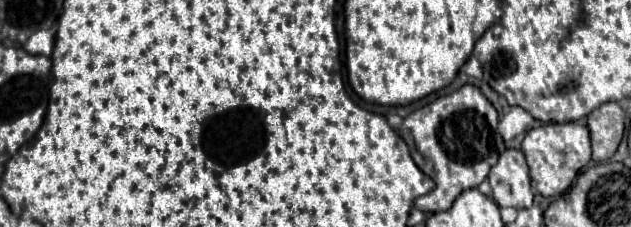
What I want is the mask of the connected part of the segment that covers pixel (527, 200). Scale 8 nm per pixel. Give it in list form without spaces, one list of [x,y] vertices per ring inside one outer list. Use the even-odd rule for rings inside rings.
[[[506,149],[498,163],[490,169],[488,181],[492,185],[492,197],[500,207],[528,209],[532,207],[534,191],[530,185],[528,163],[522,151]]]

